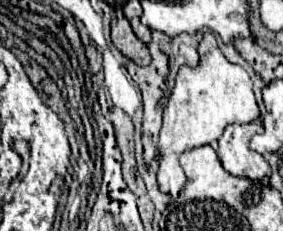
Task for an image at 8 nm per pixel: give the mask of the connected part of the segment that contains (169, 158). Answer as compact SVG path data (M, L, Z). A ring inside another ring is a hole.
M208 31L204 33L200 45L200 63L196 67L182 65L176 77L174 91L168 99L168 105L164 107L164 125L160 131L160 141L158 141L158 187L164 193L170 193L172 199L176 199L180 189L184 187L184 171L178 163L178 157L194 147L214 143L226 125L230 123L250 123L258 119L260 109L256 105L254 93L252 93L252 81L244 67L230 63L222 51L218 49L218 43L214 35Z

